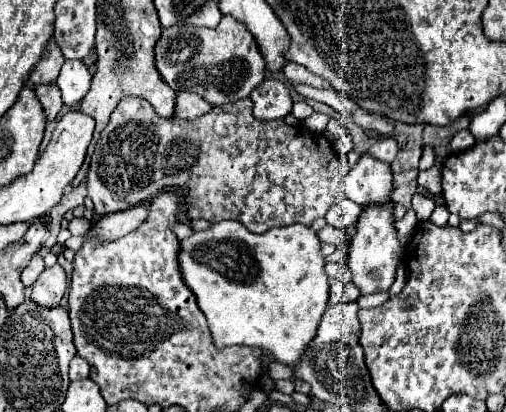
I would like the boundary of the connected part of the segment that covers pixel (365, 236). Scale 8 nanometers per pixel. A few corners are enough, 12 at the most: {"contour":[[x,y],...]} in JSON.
{"contour":[[367,206],[349,246],[361,296],[387,292],[403,248],[393,210]]}

